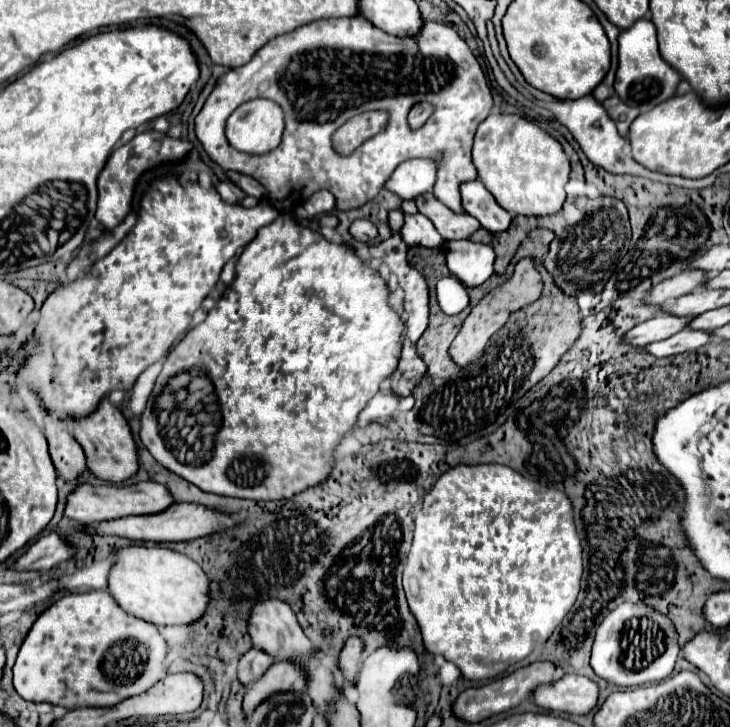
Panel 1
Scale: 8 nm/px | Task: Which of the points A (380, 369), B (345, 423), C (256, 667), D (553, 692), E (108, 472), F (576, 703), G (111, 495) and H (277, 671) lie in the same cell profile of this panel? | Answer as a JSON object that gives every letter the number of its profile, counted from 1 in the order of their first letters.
{"A":1,"B":1,"C":2,"D":3,"E":4,"F":3,"G":5,"H":6}

